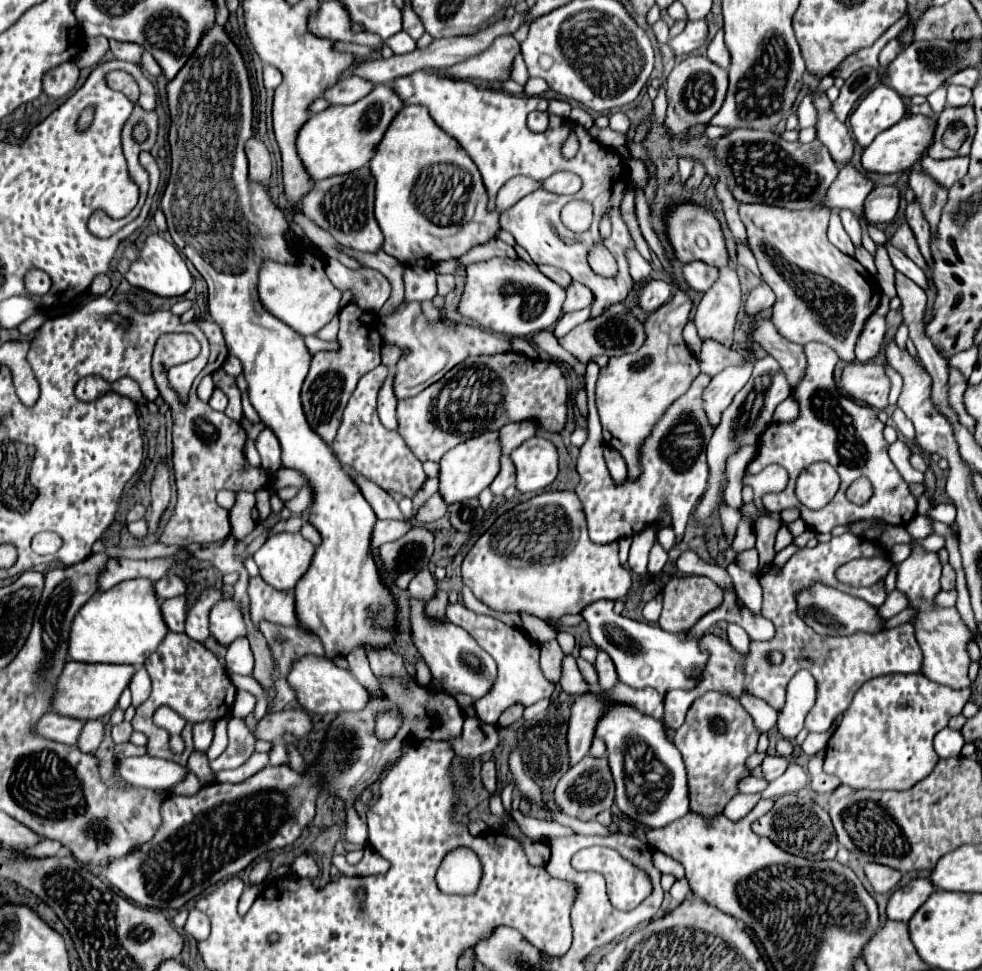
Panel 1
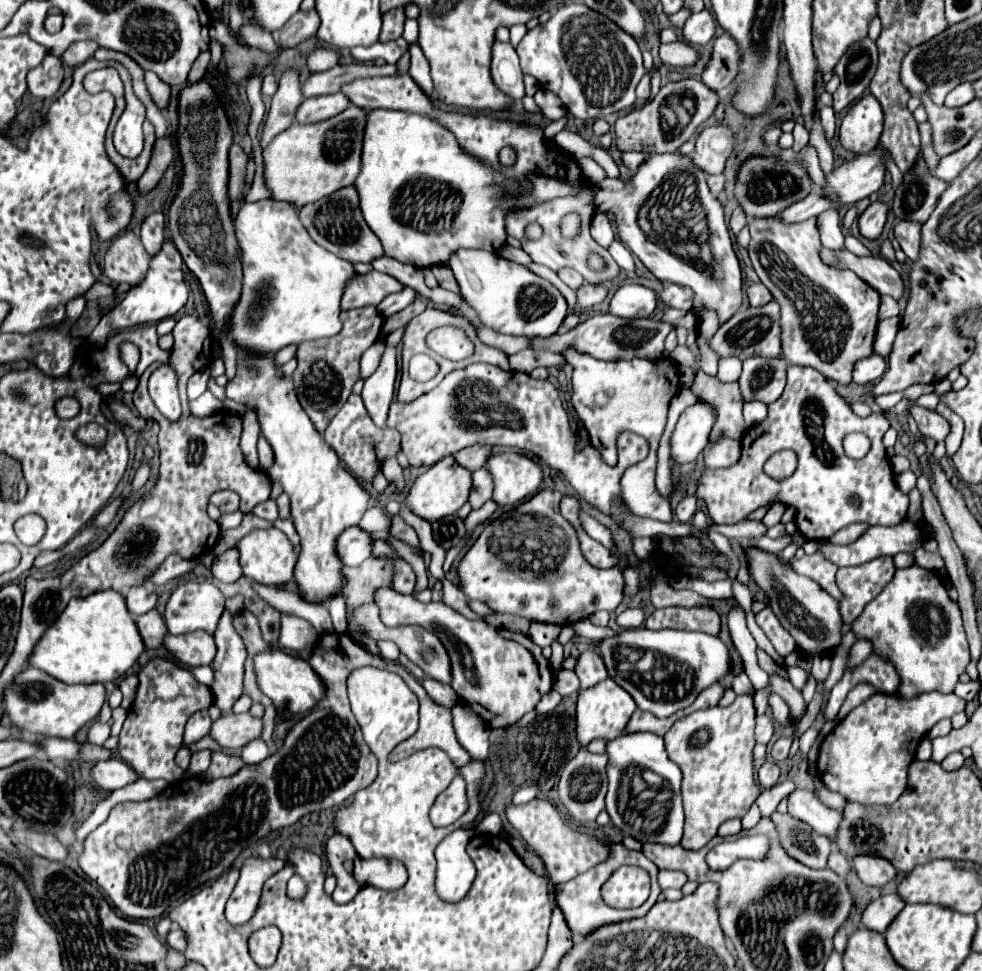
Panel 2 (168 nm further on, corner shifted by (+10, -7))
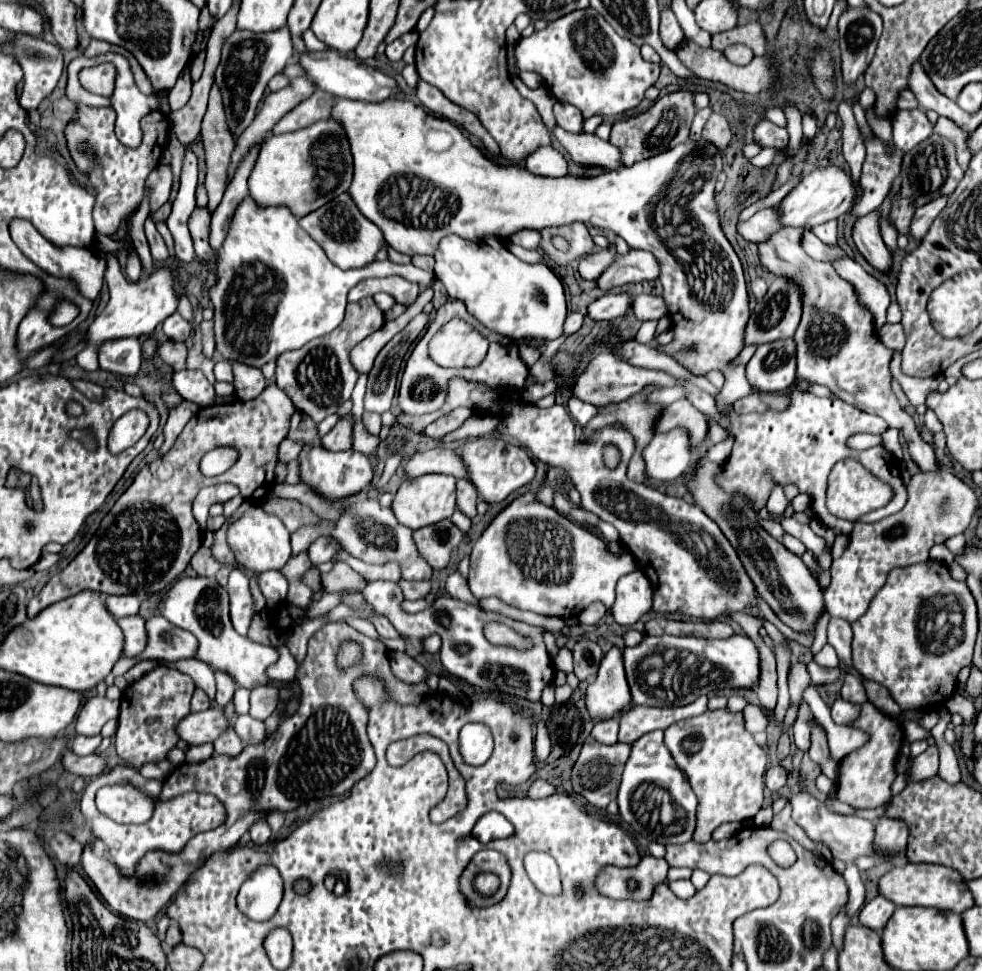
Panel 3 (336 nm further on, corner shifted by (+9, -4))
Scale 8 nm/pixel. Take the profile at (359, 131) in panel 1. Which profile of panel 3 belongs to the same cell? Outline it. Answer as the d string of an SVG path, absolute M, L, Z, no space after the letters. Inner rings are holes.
M323 119L311 127L265 139L249 177L249 195L263 207L285 205L295 217L303 217L345 193L351 179L353 155L347 133L337 119Z

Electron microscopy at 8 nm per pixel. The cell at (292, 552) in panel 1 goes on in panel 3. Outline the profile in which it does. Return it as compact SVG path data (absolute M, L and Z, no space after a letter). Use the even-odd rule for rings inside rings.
M251 507L239 521L235 521L227 531L227 543L235 553L237 563L245 565L255 573L265 573L271 569L283 569L291 557L289 545L289 531L285 525L275 517L265 513L261 507Z

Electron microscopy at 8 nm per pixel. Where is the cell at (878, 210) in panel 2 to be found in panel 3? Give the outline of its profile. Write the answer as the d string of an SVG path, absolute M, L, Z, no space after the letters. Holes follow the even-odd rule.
M871 211L865 217L859 217L853 227L853 241L863 257L879 271L891 267L891 253L883 243L879 227L879 211Z

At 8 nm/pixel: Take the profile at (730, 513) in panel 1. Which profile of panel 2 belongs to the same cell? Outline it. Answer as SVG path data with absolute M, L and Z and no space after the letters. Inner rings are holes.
M700 370L692 390L696 396L714 404L714 408L718 410L718 422L710 434L710 442L718 440L724 432L734 440L740 440L744 436L744 418L742 418L744 400L740 396L738 382L722 384L716 376L708 376Z

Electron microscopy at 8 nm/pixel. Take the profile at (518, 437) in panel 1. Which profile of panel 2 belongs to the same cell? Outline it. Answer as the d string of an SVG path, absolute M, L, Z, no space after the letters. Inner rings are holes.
M470 446L470 448L464 448L464 450L456 452L452 458L458 466L474 472L474 470L478 470L486 464L490 452L492 452L492 448L488 448L488 446Z

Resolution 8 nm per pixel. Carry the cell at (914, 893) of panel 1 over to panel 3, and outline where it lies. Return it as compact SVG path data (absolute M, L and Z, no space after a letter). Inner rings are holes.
M877 895L875 899L871 899L861 911L859 911L859 921L861 925L881 933L883 931L883 925L887 925L889 917L893 915L895 911L895 905L891 905L891 901L883 895Z

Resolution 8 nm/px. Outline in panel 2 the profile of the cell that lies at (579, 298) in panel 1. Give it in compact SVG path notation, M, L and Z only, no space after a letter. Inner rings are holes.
M584 284L576 292L578 308L594 308L598 306L606 296L608 296L608 286L606 284Z

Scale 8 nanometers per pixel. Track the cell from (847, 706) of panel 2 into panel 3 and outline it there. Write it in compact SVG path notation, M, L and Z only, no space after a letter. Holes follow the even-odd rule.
M829 619L829 627L827 627L827 641L835 647L839 659L853 669L852 663L852 639L853 632L851 623L843 621L843 619Z

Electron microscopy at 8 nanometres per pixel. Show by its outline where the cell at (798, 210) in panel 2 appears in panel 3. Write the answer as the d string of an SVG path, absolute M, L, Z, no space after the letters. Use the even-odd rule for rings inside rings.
M777 207L761 209L761 211L755 213L749 221L739 223L737 229L739 229L739 235L743 235L747 241L761 243L761 241L765 241L769 235L773 235L773 233L777 233L777 231L783 229L779 209L777 209Z

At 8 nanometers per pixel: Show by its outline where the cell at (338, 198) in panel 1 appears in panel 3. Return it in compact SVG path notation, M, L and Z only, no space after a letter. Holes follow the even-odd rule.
M343 193L335 197L331 203L319 207L317 211L305 215L299 219L299 225L315 239L319 245L323 245L327 257L339 265L341 269L351 269L351 267L365 267L367 263L375 261L377 251L385 245L381 229L371 223L363 213L357 209L349 193Z

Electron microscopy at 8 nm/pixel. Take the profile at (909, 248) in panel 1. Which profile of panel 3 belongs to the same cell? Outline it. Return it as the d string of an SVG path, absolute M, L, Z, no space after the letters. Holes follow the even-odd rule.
M939 197L923 207L919 207L911 219L911 229L909 229L909 235L913 239L923 239L923 235L927 233L927 229L931 227L933 219L939 215L939 211L943 211L943 207L947 205L947 197Z

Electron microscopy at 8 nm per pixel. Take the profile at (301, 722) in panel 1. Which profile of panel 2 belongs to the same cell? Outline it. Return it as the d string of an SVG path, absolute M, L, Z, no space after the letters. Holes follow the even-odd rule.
M222 714L212 722L208 736L222 748L242 748L262 732L262 720L246 714Z

